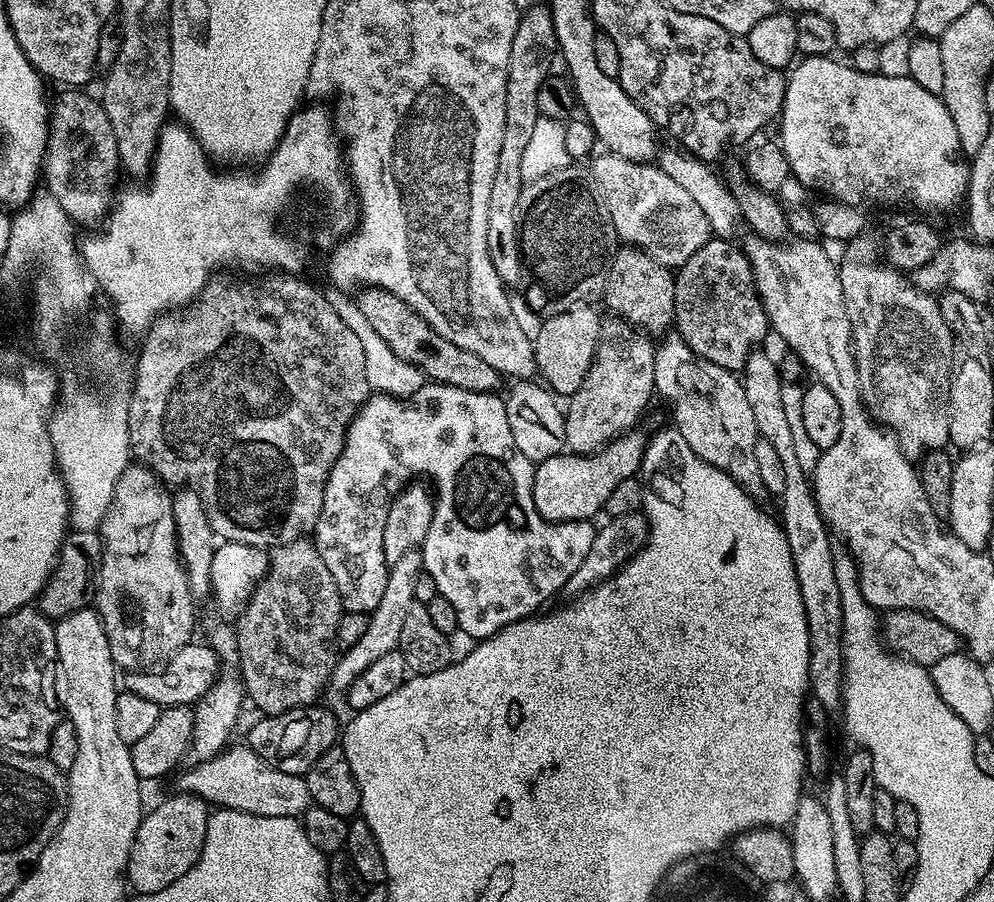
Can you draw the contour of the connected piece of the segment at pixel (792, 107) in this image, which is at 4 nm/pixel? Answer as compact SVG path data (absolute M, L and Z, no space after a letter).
M810 56L801 59L791 69L788 76L784 107L780 109L778 117L778 125L780 124L778 143L786 154L789 173L796 176L813 193L825 192L823 194L825 197L839 200L842 204L857 206L865 206L864 204L913 204L916 208L937 208L938 211L944 212L947 208L954 207L959 200L961 203L968 191L969 165L966 163L964 153L960 151L958 130L954 130L954 118L950 118L950 110L946 110L943 99L939 95L930 93L929 90L924 90L909 75L886 77L880 72L860 72L852 67L851 63L839 64L838 61L832 59L828 56Z

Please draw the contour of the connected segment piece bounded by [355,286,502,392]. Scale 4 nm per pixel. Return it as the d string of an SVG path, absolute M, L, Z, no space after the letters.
M365 287L361 296L355 297L357 306L370 322L370 327L382 337L382 342L398 354L407 364L412 364L419 372L423 372L429 381L438 384L458 386L462 390L475 392L496 392L502 377L490 362L478 358L478 354L470 354L470 350L462 350L462 346L454 346L442 334L438 334L423 318L411 308L402 298L390 294L385 288Z

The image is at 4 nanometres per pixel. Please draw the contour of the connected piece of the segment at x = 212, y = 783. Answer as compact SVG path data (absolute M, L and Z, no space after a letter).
M247 743L235 744L224 748L201 764L185 767L179 773L179 791L189 796L197 796L205 804L217 809L229 808L246 814L258 814L262 818L300 818L307 808L313 807L304 776L286 774L270 766L270 762L258 758L258 754L254 754L254 750L248 747Z

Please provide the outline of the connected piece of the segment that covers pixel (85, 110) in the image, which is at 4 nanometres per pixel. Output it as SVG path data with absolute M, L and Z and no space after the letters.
M60 90L56 100L51 101L48 117L48 148L44 151L44 166L42 180L48 188L47 195L53 196L66 210L71 221L84 219L88 224L99 225L112 211L114 191L112 179L116 171L121 171L122 165L118 154L118 142L114 138L114 126L110 126L110 118L106 118L106 110L99 99L87 96L84 90Z

